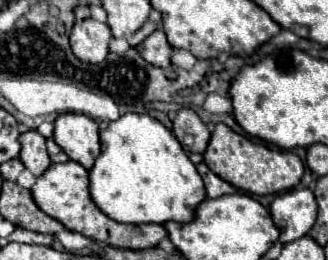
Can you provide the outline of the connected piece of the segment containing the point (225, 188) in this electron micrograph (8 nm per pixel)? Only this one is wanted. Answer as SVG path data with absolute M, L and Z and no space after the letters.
M201 162L197 166L203 182L205 182L205 190L207 190L207 196L209 198L219 198L219 196L225 196L225 194L235 194L237 188L233 188L229 182L221 180L217 174L213 174L205 162Z

